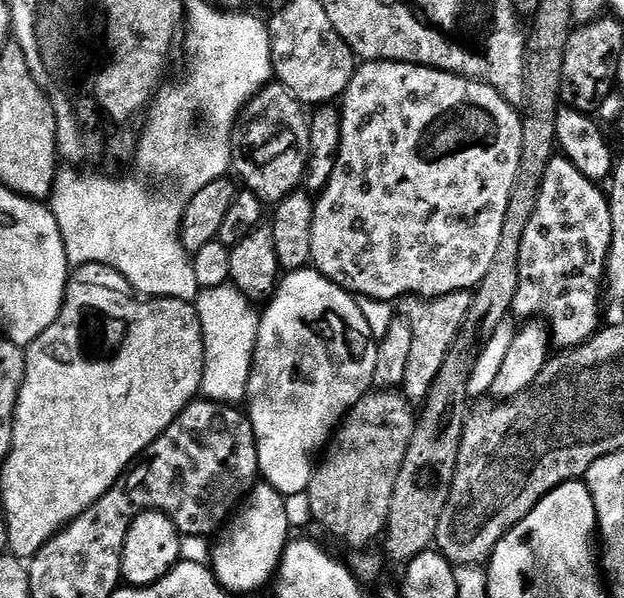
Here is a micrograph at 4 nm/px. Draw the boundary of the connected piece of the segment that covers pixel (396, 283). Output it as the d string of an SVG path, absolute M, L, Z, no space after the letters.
M367 61L367 62L364 62L364 63L363 63L363 64L362 64L362 65L359 65L359 66L356 66L356 68L355 68L355 75L354 75L354 76L353 76L353 78L351 78L351 83L350 83L350 85L348 85L348 87L347 87L347 89L346 89L346 91L344 91L344 92L343 92L343 94L342 94L342 96L341 96L341 122L340 122L340 124L339 124L339 132L338 132L338 139L337 139L337 140L338 140L338 152L337 152L337 154L336 154L336 155L335 155L335 168L334 168L334 169L333 169L333 171L332 171L332 177L331 177L331 179L330 179L330 180L329 180L329 182L328 182L328 183L327 183L327 185L326 185L326 187L324 187L324 189L323 189L323 190L322 190L322 192L321 192L321 194L320 194L320 195L319 195L319 196L318 196L318 198L316 198L316 199L315 199L315 200L314 200L314 210L315 210L315 220L314 220L314 221L313 221L313 223L312 223L312 253L311 253L311 260L310 260L310 262L311 262L311 263L312 263L312 264L313 264L313 267L314 267L314 270L316 270L316 271L320 271L320 273L322 273L322 275L324 275L324 276L325 276L325 277L326 277L326 279L328 279L328 280L329 280L329 281L333 281L333 282L334 282L334 283L335 283L335 284L337 284L337 285L338 285L338 287L343 287L343 288L345 288L345 290L347 290L347 291L349 291L349 292L351 292L351 294L352 294L352 295L354 295L354 296L356 296L356 297L362 297L362 298L364 298L364 299L376 299L376 300L377 300L377 301L379 301L379 302L385 302L385 303L389 303L389 304L394 304L394 303L395 303L395 302L396 302L396 300L395 300L395 299L403 299L403 298L405 298L405 297L406 297L406 295L411 295L411 296L410 296L410 297L418 297L418 298L420 298L420 299L436 299L436 298L437 298L437 297L441 297L441 296L442 296L442 295L452 295L452 294L453 294L453 293L457 293L457 292L458 292L458 291L471 291L471 290L472 290L472 289L475 289L475 288L478 288L478 286L479 286L479 284L480 284L480 283L481 283L481 282L482 282L482 280L483 280L483 279L484 279L484 278L485 278L485 277L486 277L486 274L487 274L487 273L489 273L489 269L490 269L490 266L491 266L491 265L493 265L493 263L494 263L494 262L495 262L495 258L496 258L496 257L497 257L497 251L498 251L498 247L499 247L499 246L500 246L500 245L501 245L501 235L502 235L502 229L503 229L503 228L505 228L505 217L506 217L506 210L507 210L507 209L509 209L509 203L510 203L510 199L511 199L511 194L512 194L512 193L513 193L513 191L514 191L514 185L515 185L515 182L516 182L516 181L517 181L517 177L518 177L518 171L519 171L519 166L520 166L520 165L521 165L521 161L522 161L522 151L523 151L523 127L524 127L524 120L523 120L523 119L522 119L522 118L521 118L521 117L520 117L520 119L519 119L519 114L520 114L520 112L519 112L519 111L518 111L518 110L516 110L516 108L514 108L514 107L512 107L512 106L511 106L511 104L510 104L510 103L508 103L508 102L507 102L507 100L506 100L506 99L504 99L504 98L503 98L503 95L502 95L502 94L501 94L501 93L500 93L500 91L498 91L498 90L497 90L497 89L493 89L493 88L492 88L492 87L491 87L491 86L489 86L489 85L488 85L488 83L479 83L479 82L478 82L478 81L476 81L476 79L467 79L467 78L466 78L466 77L465 77L465 76L464 76L464 75L454 75L454 74L453 74L453 73L449 73L449 72L448 72L448 71L439 71L439 70L438 70L438 69L436 69L436 67L422 67L422 65L421 65L421 64L420 64L420 63L417 63L417 62L414 62L414 61L408 61L408 62L405 62L405 63L377 63L377 62L374 62L374 61Z

